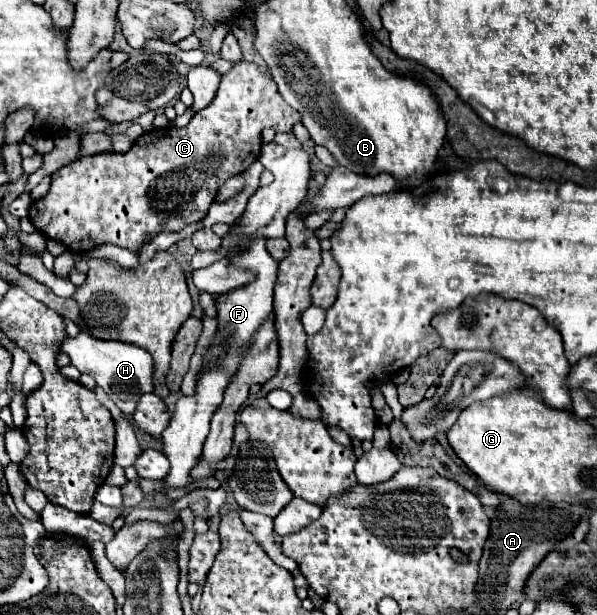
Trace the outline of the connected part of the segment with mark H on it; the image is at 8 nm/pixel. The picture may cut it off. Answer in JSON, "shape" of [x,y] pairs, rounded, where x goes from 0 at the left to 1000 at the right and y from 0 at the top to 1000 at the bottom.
{"shape":[[[134,540],[131,546],[107,546],[97,569],[111,576],[134,602],[134,608],[151,608],[161,615],[161,624],[188,647],[188,654],[211,673],[218,676],[228,667],[228,657],[238,641],[255,637],[255,605],[258,592],[251,576],[238,569],[235,563],[208,559],[208,556],[191,556],[191,553],[161,553],[151,550],[144,540]]]}

